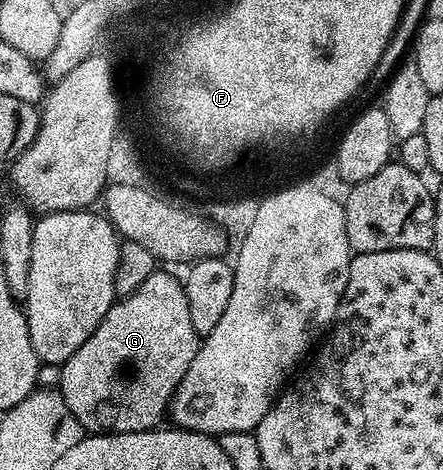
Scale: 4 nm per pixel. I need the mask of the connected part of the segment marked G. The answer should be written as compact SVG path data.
M164 268L152 271L132 294L123 295L113 302L106 316L94 332L60 367L58 387L70 412L79 420L85 431L92 434L125 434L159 427L170 410L176 385L186 376L194 356L200 350L201 335L194 332L190 320L190 304L186 300L184 283L179 277L167 274Z

